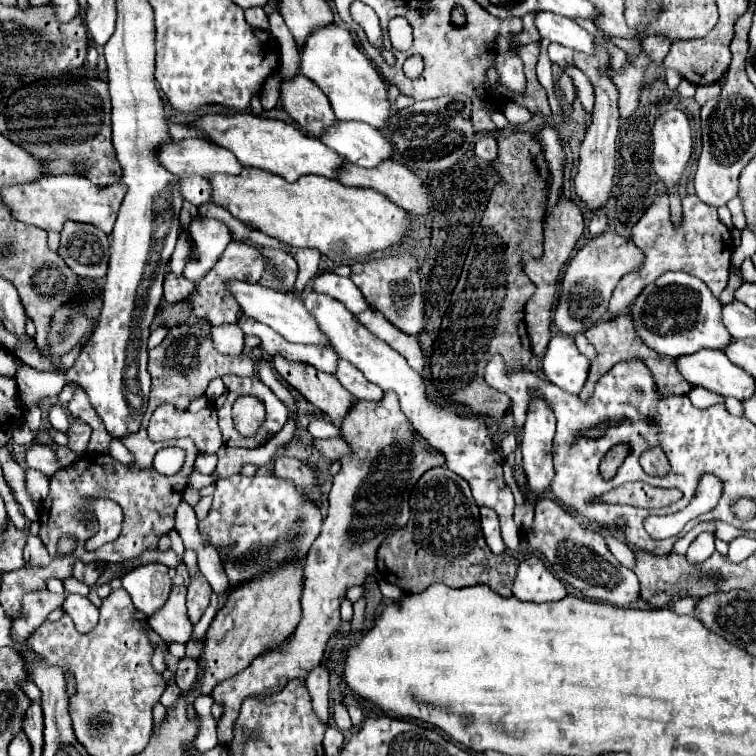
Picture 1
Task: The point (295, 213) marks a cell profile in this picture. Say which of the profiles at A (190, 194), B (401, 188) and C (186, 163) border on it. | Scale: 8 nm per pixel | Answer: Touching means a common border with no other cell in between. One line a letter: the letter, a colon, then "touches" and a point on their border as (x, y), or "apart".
A: touches (210, 188)
B: touches (375, 191)
C: touches (226, 173)

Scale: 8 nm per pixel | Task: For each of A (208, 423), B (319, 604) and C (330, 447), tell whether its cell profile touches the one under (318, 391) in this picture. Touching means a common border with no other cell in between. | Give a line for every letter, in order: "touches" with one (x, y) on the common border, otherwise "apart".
A: apart
B: touches (348, 411)
C: apart

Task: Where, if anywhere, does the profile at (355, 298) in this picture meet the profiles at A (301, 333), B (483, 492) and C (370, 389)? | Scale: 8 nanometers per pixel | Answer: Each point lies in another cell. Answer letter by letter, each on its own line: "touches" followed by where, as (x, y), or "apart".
A: apart
B: touches (334, 298)
C: apart

